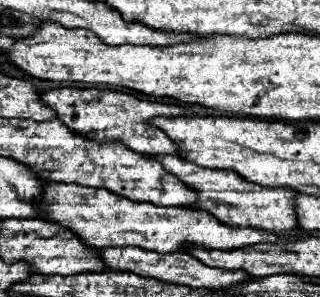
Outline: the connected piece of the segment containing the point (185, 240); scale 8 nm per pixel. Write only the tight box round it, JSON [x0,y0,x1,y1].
[44,183,284,253]

